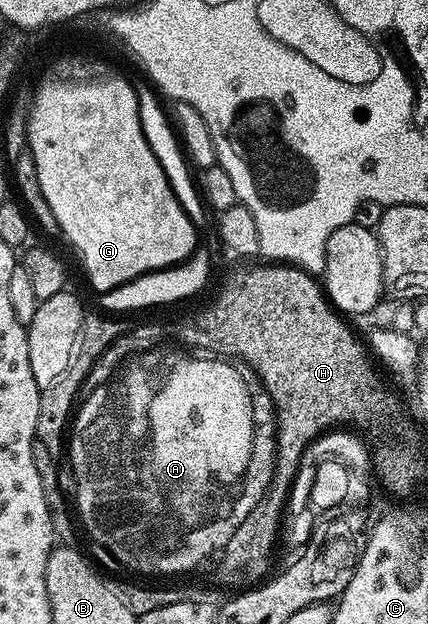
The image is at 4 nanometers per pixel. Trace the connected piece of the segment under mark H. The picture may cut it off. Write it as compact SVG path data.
M264 264L268 266L256 266L253 268L253 270L248 270L245 272L244 275L241 276L240 279L237 280L237 282L232 282L229 284L228 287L225 288L224 291L221 292L220 295L217 296L216 299L213 300L212 303L205 305L203 307L205 311L204 315L204 326L207 326L209 331L212 331L212 335L215 335L215 338L219 339L219 347L223 348L224 350L228 349L230 353L229 355L235 356L243 365L249 366L250 369L252 369L253 372L255 372L258 377L260 377L260 382L264 387L266 388L266 392L270 392L270 400L273 402L274 405L276 405L276 467L274 468L274 476L273 476L273 484L271 485L271 493L268 496L268 499L265 499L264 503L261 506L258 506L256 508L255 513L252 513L251 518L248 518L247 523L245 525L242 525L240 530L236 531L235 538L232 538L231 545L228 546L228 553L227 553L227 559L223 560L219 565L215 567L214 572L217 573L222 579L222 583L220 584L221 587L224 588L230 588L231 586L238 586L236 588L249 588L254 587L257 584L260 584L265 581L269 577L270 572L268 572L268 569L272 566L272 549L276 546L276 540L278 544L278 539L281 537L282 534L282 523L285 521L285 515L288 508L288 496L291 492L292 485L295 482L295 476L296 473L299 470L299 466L302 464L302 458L303 453L306 452L307 448L313 441L315 441L316 438L319 438L321 434L326 434L328 431L331 431L333 428L355 428L357 431L360 430L369 430L370 433L373 434L374 437L380 438L383 436L383 434L408 434L412 430L412 422L410 419L408 419L408 414L406 411L404 411L404 406L402 403L400 403L400 398L398 395L395 394L394 391L391 390L390 387L387 386L386 383L384 383L385 375L382 373L381 367L377 365L377 363L374 361L373 355L370 353L369 347L366 345L365 339L363 337L359 338L358 335L355 334L354 331L351 330L350 327L347 326L345 315L341 314L339 310L336 309L335 306L332 305L331 302L328 301L328 295L324 293L321 283L317 281L313 275L309 274L306 270L301 270L291 264Z

